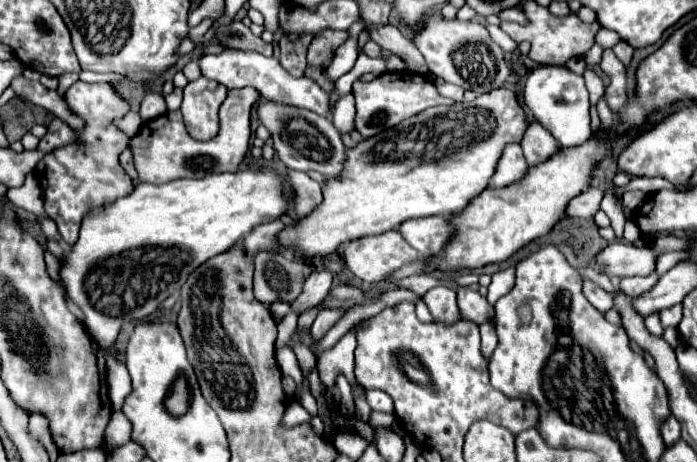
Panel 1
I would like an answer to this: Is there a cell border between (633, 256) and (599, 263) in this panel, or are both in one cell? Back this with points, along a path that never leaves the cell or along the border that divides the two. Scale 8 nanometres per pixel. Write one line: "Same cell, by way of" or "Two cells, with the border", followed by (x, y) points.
Same cell, by way of (616, 258)

